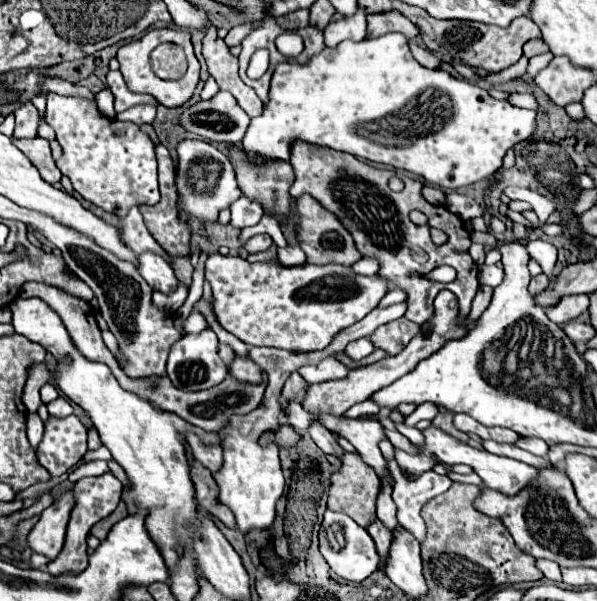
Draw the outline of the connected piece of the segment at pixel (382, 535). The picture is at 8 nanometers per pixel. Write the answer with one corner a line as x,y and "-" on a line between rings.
375,519
375,523
371,523
371,527
367,527
367,533
373,537
373,541
377,545
377,551
379,551
379,557
381,557
381,569
383,569
393,535
391,535
391,531
387,527
383,527
383,523
379,523
379,519

